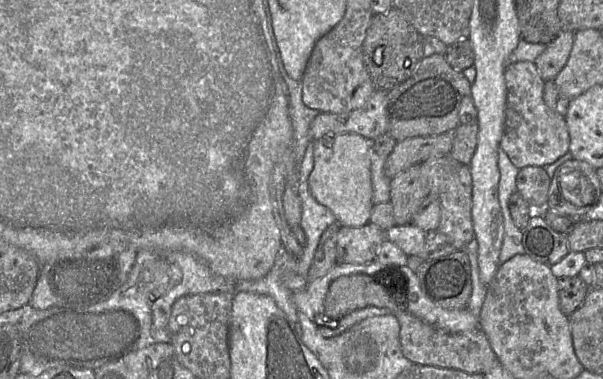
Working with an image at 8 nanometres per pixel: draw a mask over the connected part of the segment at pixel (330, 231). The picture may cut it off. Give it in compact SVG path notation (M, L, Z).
M336 223L322 233L307 274L307 284L326 275L336 264L337 234L340 227Z

